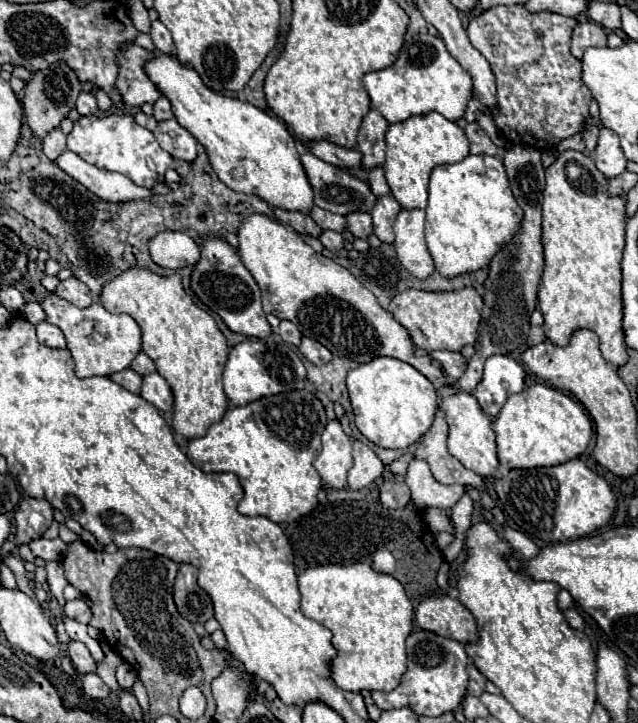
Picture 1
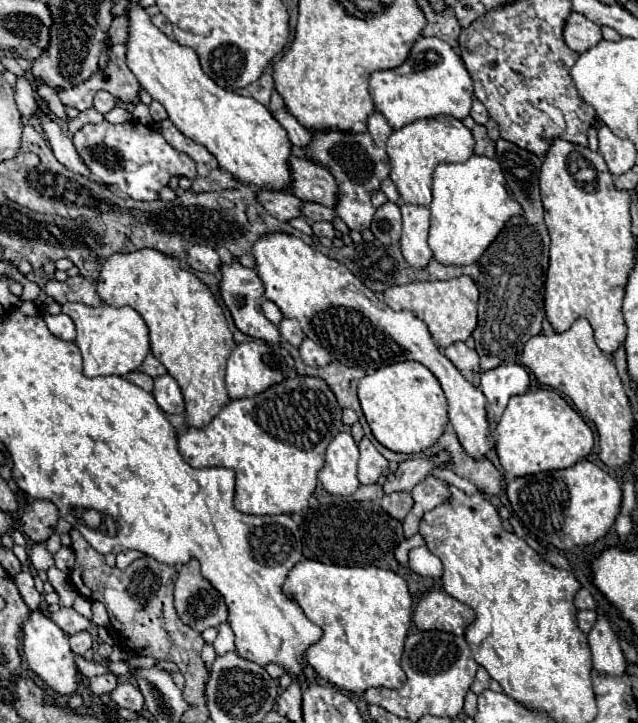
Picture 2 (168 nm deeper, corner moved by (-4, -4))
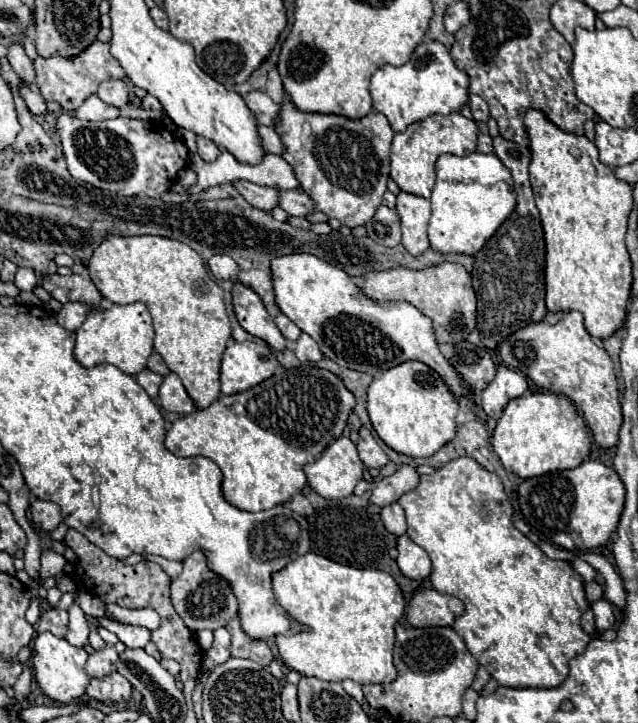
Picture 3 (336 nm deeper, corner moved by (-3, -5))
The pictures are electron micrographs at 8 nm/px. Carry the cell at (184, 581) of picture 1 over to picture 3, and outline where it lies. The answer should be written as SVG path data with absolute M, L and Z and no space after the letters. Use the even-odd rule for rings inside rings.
M194 552L184 560L184 570L172 582L170 592L172 592L172 604L178 616L192 632L198 632L204 628L216 630L220 626L226 626L226 622L238 614L238 600L232 592L230 582L208 568L206 556L202 552Z

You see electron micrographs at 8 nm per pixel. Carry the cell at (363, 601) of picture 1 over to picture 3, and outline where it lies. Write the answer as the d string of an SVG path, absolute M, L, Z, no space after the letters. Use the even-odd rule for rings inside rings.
M306 552L304 556L298 556L296 560L292 560L288 566L284 566L282 570L274 572L272 574L272 588L274 588L274 596L278 600L278 604L296 620L300 622L302 626L306 626L308 630L302 630L298 634L290 634L290 636L276 636L276 646L278 646L278 652L280 652L280 658L284 660L284 664L290 668L290 670L296 670L298 674L302 676L314 676L314 678L320 678L320 680L330 680L330 682L342 682L346 678L352 678L360 684L384 684L384 682L392 682L396 680L396 668L392 664L392 648L394 648L394 626L400 622L402 614L404 614L404 608L406 608L406 600L398 588L398 584L394 582L394 578L382 570L376 570L376 568L352 568L352 566L346 566L346 564L338 564L338 562L332 562L320 554L314 554L314 552Z

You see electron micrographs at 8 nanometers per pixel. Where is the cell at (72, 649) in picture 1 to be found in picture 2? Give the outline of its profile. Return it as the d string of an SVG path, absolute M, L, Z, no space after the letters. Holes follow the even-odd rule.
M81 631L81 633L71 635L69 641L71 641L73 653L77 653L77 655L85 655L85 651L89 651L93 647L93 637L87 631Z

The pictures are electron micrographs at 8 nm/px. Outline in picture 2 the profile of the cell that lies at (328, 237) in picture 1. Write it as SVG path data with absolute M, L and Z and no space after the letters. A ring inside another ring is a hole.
M323 221L321 223L313 223L311 229L313 229L313 233L317 237L327 237L327 239L333 239L335 237L335 229L333 229L331 223L323 223Z

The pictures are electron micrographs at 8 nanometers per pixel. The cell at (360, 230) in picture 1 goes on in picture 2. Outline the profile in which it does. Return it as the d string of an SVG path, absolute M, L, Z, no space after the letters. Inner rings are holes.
M373 113L369 117L369 127L365 133L341 133L341 131L329 131L329 133L313 133L313 143L305 147L309 159L321 163L325 169L329 169L341 189L339 205L335 207L337 215L347 223L353 231L365 231L371 227L375 207L371 205L371 193L379 189L381 181L389 177L389 157L385 151L385 141L391 135L391 125L381 113Z

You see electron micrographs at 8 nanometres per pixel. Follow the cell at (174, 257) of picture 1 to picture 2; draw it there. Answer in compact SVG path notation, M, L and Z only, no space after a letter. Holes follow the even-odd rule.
M193 245L187 249L187 263L193 271L207 271L207 273L217 273L219 271L219 257L211 247L205 245Z

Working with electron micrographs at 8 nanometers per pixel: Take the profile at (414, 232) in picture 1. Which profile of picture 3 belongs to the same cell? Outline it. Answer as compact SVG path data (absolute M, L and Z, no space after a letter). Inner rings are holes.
M400 192L396 198L396 212L402 222L402 244L412 256L418 256L430 248L426 234L430 220L430 200L408 192Z

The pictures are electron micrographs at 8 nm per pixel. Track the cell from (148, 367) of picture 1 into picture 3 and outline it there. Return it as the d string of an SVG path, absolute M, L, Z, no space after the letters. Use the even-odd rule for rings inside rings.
M154 352L154 354L148 358L148 370L156 372L156 374L162 374L162 376L166 376L166 374L170 372L168 366L166 366L166 362L162 360L162 356L160 356L158 352Z

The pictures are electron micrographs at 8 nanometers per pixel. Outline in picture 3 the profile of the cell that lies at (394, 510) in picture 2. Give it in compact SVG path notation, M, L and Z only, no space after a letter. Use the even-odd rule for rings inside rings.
M390 504L386 508L382 508L382 522L384 528L394 534L394 536L402 536L406 532L406 516L400 504Z

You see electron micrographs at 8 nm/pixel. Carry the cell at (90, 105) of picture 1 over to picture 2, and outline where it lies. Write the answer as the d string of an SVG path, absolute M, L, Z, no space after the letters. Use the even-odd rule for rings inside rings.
M99 91L95 95L95 101L93 101L93 109L99 111L99 113L109 113L111 109L115 107L115 97L111 93L105 93L105 91Z

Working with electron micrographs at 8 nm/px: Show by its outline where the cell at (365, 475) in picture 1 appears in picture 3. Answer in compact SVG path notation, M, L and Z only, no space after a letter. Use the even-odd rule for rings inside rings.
M360 428L358 454L360 454L360 460L366 464L366 468L382 468L388 464L386 452L380 448L380 444L374 440L370 430L366 428Z

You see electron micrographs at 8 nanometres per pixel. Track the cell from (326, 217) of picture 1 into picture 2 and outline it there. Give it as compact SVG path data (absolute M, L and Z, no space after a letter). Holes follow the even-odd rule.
M303 203L301 211L307 221L333 221L335 219L335 211L319 203Z

